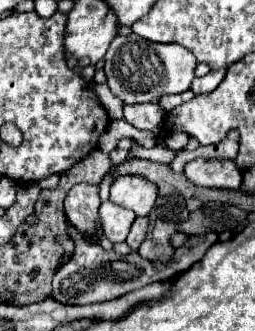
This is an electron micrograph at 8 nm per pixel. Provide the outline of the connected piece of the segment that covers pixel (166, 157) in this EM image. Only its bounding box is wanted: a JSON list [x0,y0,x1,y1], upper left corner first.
[130,142,176,164]

